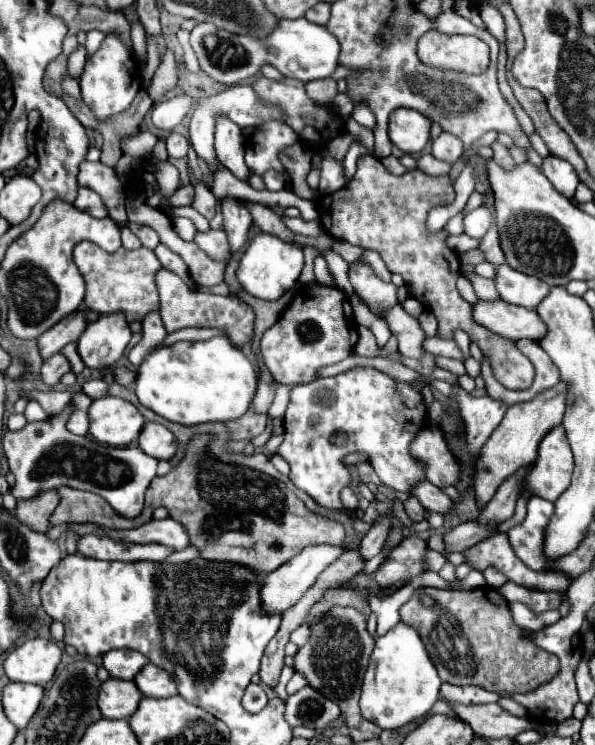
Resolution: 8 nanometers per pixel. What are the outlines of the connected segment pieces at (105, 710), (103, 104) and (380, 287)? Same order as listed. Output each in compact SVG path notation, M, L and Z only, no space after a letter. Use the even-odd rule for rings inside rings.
M106 679L100 685L98 707L106 719L128 719L142 699L142 693L136 689L134 681L124 679Z
M116 33L106 35L102 47L89 58L87 63L86 48L80 45L78 53L72 53L69 57L68 72L75 79L79 79L82 75L82 79L80 79L82 99L92 109L92 113L96 115L98 121L106 121L106 119L110 119L118 113L124 113L132 105L136 93L142 87L142 77L140 77L140 71L138 71L138 63L134 59L132 51L122 43L122 39ZM85 64L86 69L84 69Z
M354 265L350 269L350 283L376 317L382 317L388 307L398 303L396 285L376 279L368 265Z

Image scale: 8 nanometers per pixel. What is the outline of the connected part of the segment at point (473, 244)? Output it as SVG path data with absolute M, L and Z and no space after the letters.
M458 235L458 237L450 237L448 245L452 245L456 249L456 253L466 253L470 249L478 249L480 239L472 239L468 235Z

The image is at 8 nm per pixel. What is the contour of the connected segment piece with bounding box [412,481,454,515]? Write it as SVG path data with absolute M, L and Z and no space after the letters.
M424 481L420 487L416 485L416 489L412 491L412 495L420 497L420 503L422 503L428 511L436 511L436 513L440 513L440 515L448 513L448 511L454 507L452 499L450 499L442 489L436 489L436 487L434 487L432 483L428 483L428 481Z

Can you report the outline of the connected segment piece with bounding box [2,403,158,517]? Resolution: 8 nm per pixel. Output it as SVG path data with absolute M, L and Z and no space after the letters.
M68 403L62 413L52 415L44 421L26 423L20 431L6 431L2 447L16 477L12 493L16 499L30 499L48 489L60 485L92 491L104 497L118 513L136 517L144 505L144 491L156 475L156 459L146 455L138 447L110 447L100 445L88 437L78 437L66 429L66 421L72 415L74 405Z

